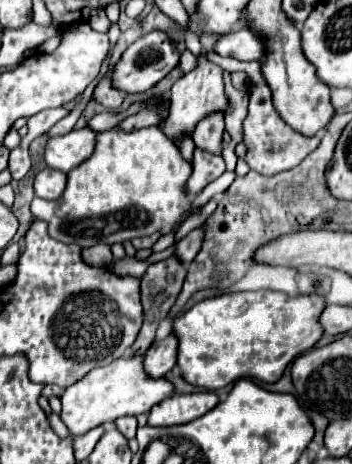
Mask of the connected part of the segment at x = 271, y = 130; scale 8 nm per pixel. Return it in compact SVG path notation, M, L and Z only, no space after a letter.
M211 53L211 61L217 63L219 67L227 69L227 71L245 71L249 75L249 115L245 119L245 145L249 147L245 161L251 169L259 171L261 175L275 175L277 171L285 171L289 167L295 167L297 163L301 163L311 151L315 151L319 147L321 135L313 135L313 137L305 137L297 131L293 131L275 111L273 103L271 103L271 91L265 85L265 79L261 75L261 63L259 61L251 61L251 63L243 63L243 61L235 61L229 57L221 57L217 53Z

